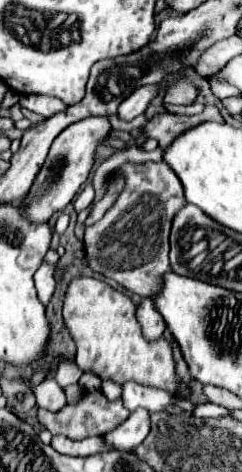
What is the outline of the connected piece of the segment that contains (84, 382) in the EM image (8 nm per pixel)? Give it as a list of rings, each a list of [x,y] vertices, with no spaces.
[[[85,372],[79,386],[81,386],[81,390],[99,390],[101,388],[101,378],[93,372]]]

